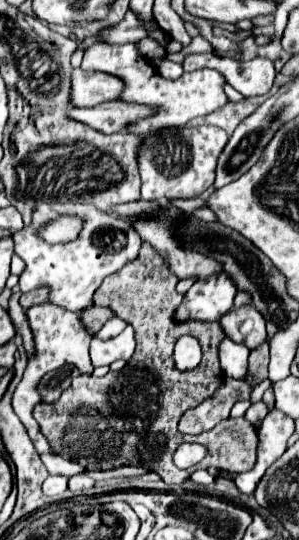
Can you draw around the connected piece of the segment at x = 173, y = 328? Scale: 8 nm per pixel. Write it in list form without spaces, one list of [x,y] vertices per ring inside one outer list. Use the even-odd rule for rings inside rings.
[[[149,242],[141,244],[141,252],[133,262],[103,280],[93,296],[93,304],[113,310],[125,324],[131,324],[137,348],[123,370],[109,372],[103,378],[81,374],[59,396],[59,400],[53,404],[39,402],[39,406],[35,406],[33,418],[37,420],[41,434],[49,440],[53,452],[67,460],[73,458],[87,470],[97,470],[97,466],[99,470],[131,464],[145,466],[157,472],[165,484],[183,484],[197,468],[213,466],[221,472],[241,474],[255,466],[259,436],[257,428],[245,418],[221,420],[215,428],[197,436],[187,436],[177,430],[179,418],[189,408],[195,408],[205,398],[211,398],[223,384],[223,372],[217,356],[223,330],[219,328],[219,322],[175,322],[175,306],[183,300],[183,296],[175,290],[177,282],[179,278],[171,274],[163,256]],[[185,334],[195,336],[203,348],[203,360],[191,372],[177,370],[173,362],[173,346]],[[83,412],[87,412],[87,416],[81,416]],[[105,412],[111,414],[103,416]],[[115,436],[121,436],[121,446],[115,446]],[[183,442],[197,442],[207,448],[207,456],[199,462],[199,466],[179,470],[173,464],[173,452]]]

